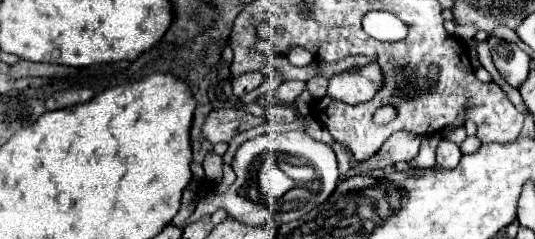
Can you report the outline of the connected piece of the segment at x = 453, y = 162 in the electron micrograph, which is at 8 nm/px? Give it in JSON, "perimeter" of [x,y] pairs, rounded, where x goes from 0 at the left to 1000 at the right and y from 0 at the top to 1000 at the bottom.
{"perimeter":[[[826,586],[815,619],[815,695],[826,703],[826,711],[845,711],[856,695],[864,661],[864,636],[860,619],[849,603],[849,594],[837,594],[837,586]]]}

